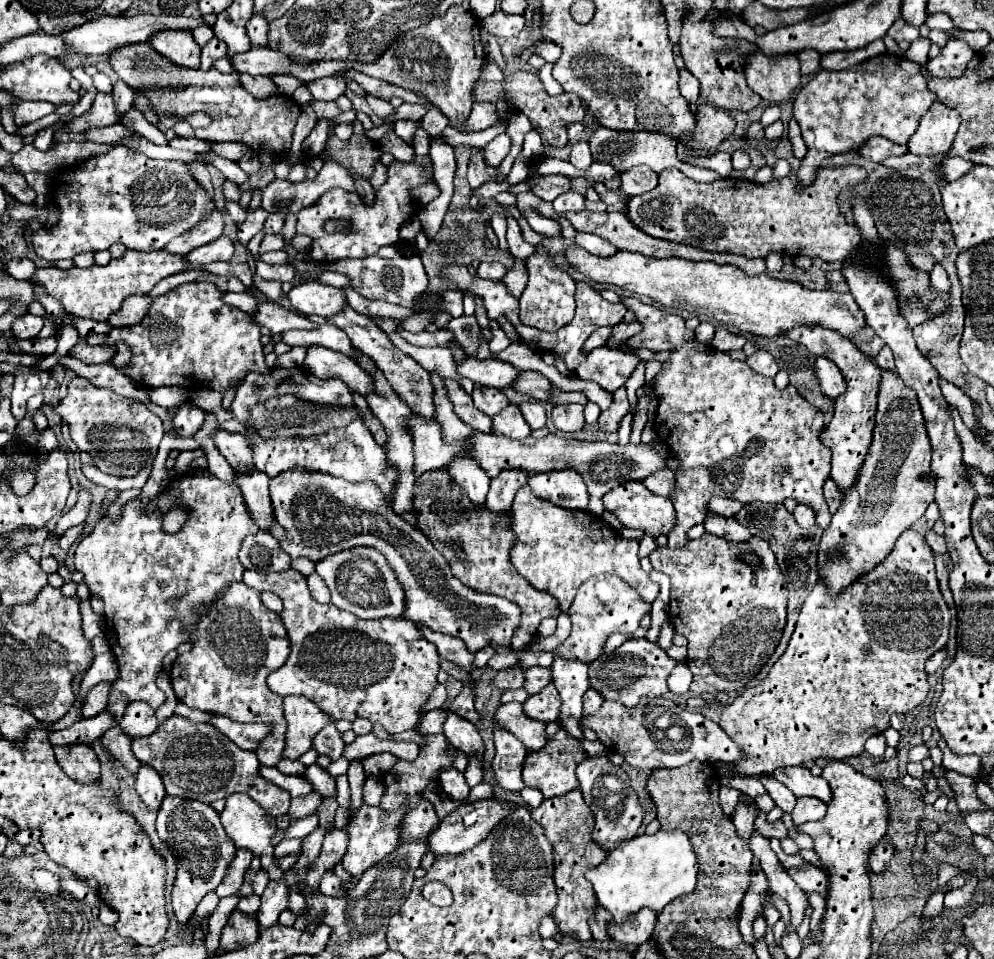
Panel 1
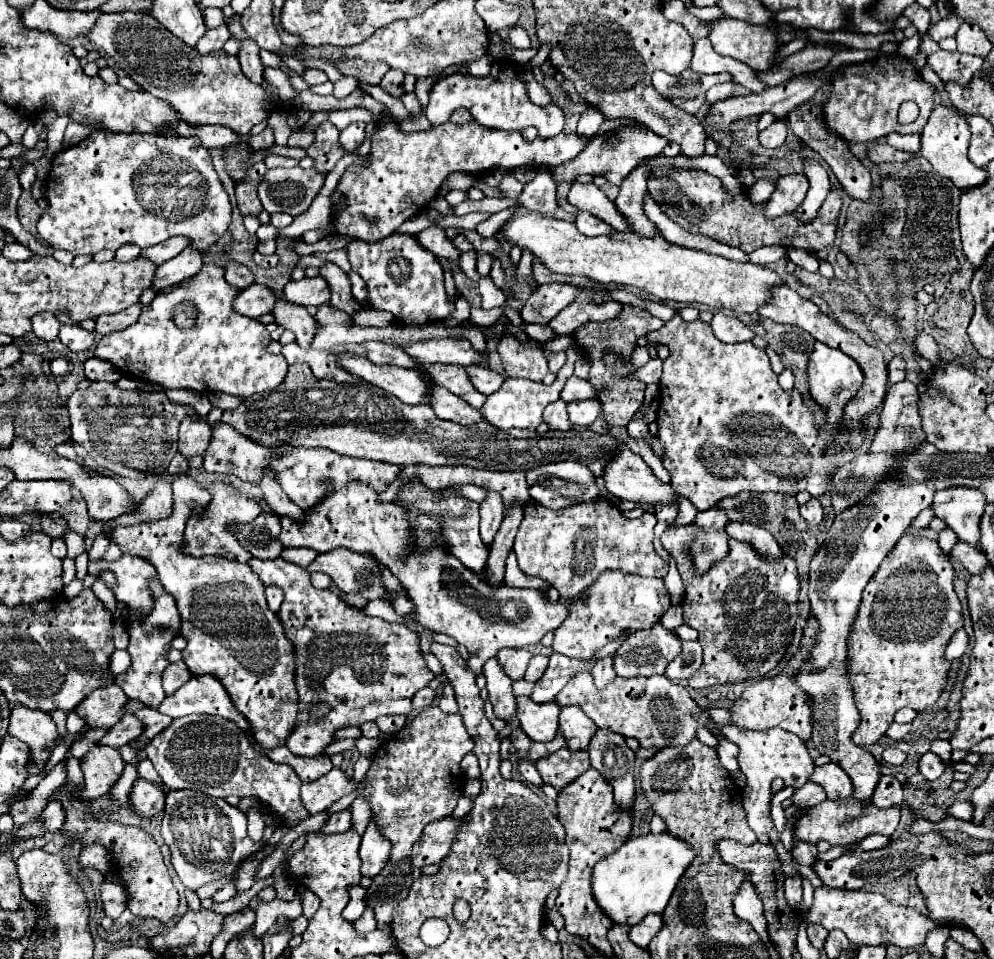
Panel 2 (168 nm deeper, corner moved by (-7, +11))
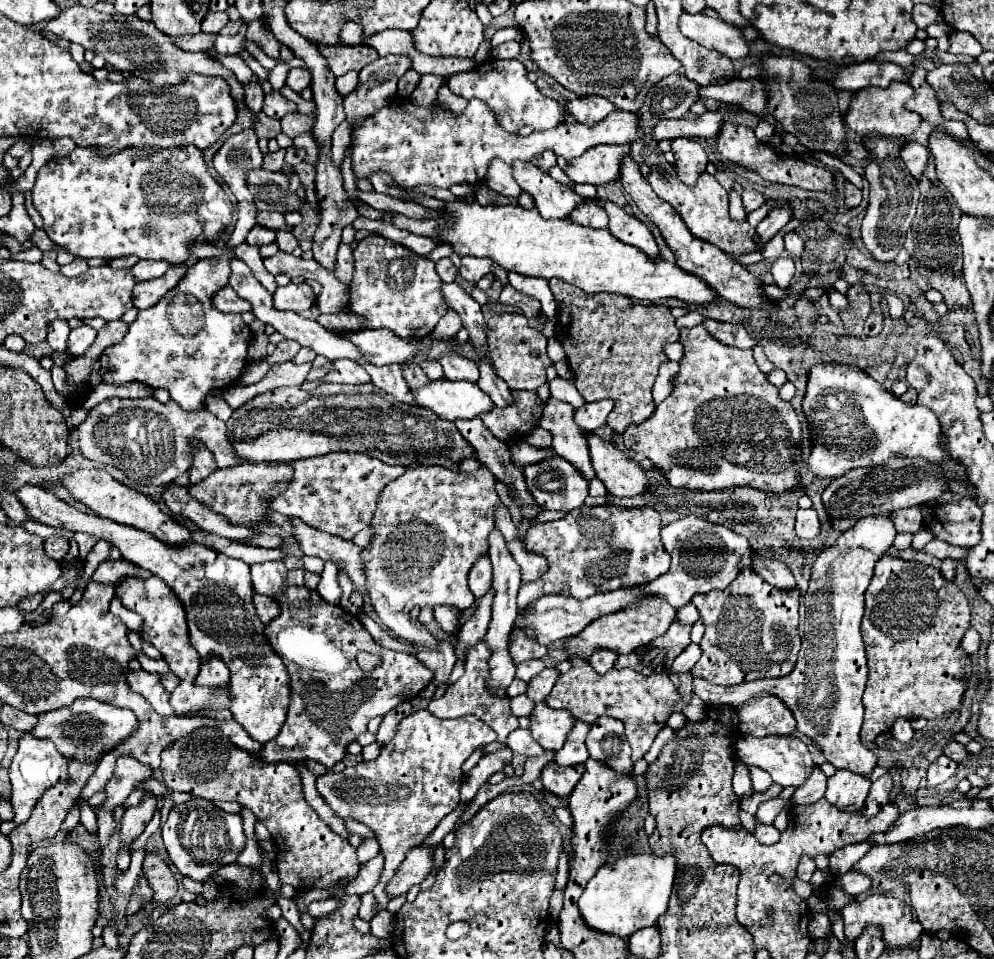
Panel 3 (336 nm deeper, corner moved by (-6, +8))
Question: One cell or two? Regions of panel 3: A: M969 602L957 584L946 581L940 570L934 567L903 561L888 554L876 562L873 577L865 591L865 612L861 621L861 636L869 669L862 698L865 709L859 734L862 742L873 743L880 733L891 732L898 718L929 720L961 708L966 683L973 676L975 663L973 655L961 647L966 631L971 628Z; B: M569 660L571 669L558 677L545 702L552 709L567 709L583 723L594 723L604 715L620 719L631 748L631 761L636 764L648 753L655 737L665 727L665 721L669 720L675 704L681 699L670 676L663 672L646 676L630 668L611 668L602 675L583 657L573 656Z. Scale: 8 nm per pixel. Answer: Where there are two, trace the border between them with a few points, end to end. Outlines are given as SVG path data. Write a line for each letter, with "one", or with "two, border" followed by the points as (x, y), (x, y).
A: one
B: one

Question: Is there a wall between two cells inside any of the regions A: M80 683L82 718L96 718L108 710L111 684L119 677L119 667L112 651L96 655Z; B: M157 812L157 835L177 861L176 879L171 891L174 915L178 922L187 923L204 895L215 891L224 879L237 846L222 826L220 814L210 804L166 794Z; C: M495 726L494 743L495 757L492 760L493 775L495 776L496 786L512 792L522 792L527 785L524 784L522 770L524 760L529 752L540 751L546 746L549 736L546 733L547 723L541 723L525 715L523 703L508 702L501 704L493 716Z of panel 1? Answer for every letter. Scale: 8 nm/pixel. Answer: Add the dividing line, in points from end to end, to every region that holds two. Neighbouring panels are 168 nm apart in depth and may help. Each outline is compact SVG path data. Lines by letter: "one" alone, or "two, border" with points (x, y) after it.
A: two, border (110, 684), (106, 681), (97, 684), (86, 695), (82, 704)
B: one
C: two, border (495, 726), (500, 726), (514, 735), (529, 751)

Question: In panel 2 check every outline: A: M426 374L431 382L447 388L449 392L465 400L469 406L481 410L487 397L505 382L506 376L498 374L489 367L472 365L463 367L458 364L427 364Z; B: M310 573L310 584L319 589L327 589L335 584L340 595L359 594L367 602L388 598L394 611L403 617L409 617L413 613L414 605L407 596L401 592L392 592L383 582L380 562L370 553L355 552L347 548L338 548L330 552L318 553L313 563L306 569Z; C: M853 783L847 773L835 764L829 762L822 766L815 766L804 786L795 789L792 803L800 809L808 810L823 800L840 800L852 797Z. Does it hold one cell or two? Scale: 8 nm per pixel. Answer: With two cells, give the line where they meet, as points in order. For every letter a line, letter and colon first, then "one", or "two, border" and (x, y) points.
A: two, border (465, 367), (464, 369), (472, 385), (486, 397)
B: two, border (310, 573), (313, 571), (326, 573), (332, 583)
C: two, border (808, 781), (818, 783), (824, 789), (828, 798)

